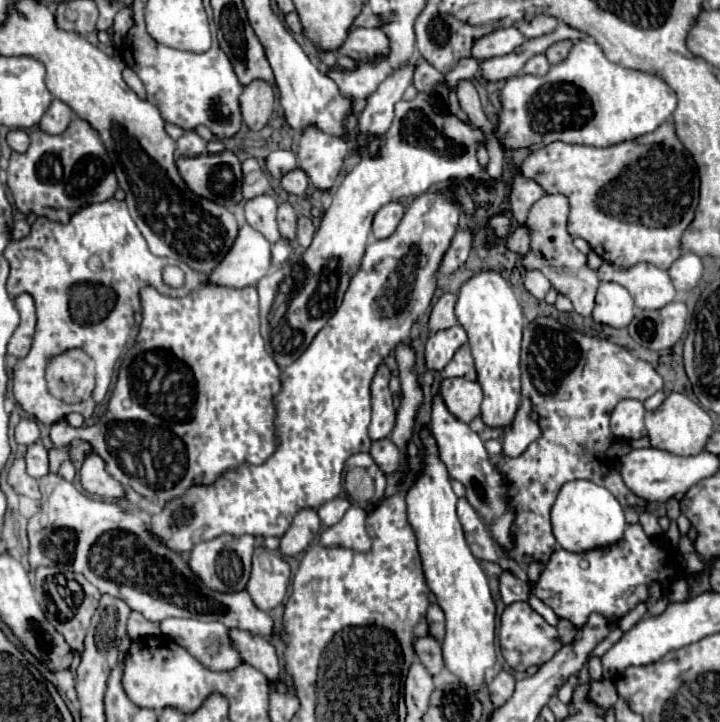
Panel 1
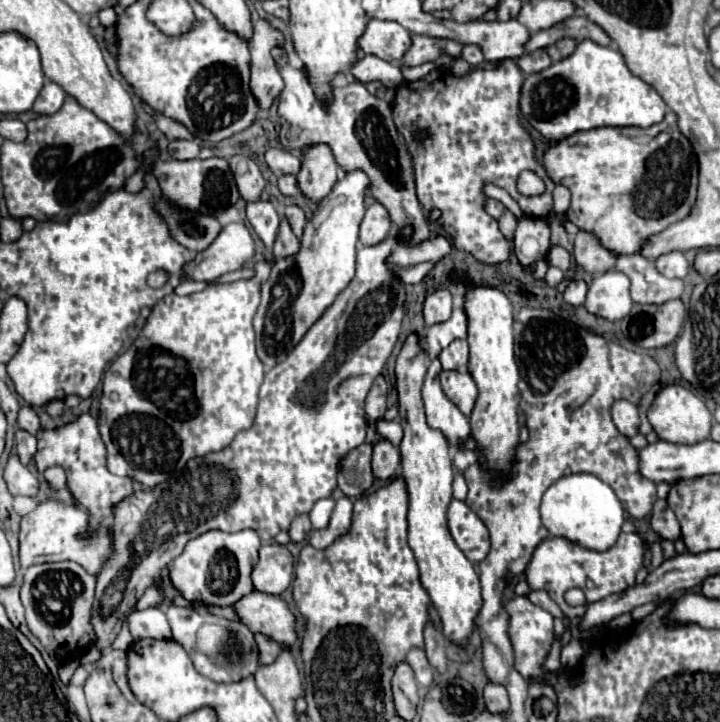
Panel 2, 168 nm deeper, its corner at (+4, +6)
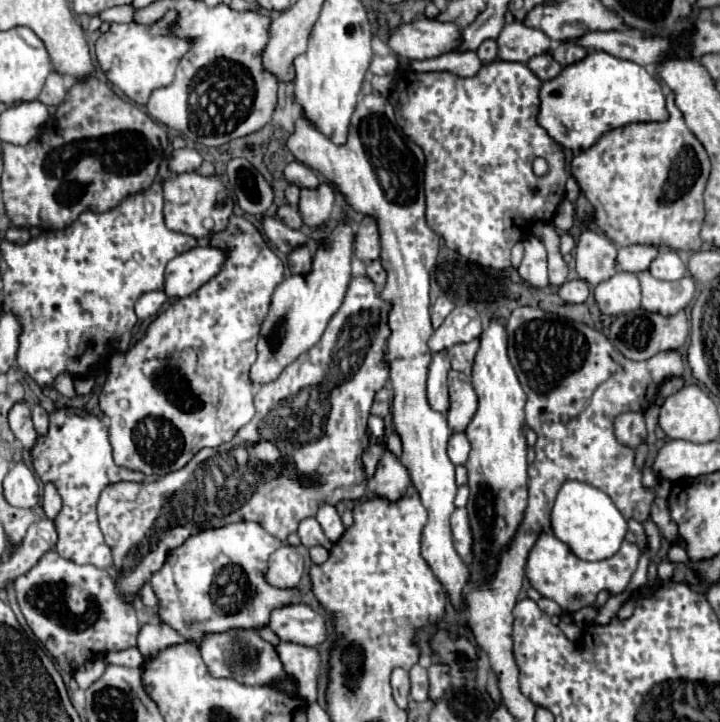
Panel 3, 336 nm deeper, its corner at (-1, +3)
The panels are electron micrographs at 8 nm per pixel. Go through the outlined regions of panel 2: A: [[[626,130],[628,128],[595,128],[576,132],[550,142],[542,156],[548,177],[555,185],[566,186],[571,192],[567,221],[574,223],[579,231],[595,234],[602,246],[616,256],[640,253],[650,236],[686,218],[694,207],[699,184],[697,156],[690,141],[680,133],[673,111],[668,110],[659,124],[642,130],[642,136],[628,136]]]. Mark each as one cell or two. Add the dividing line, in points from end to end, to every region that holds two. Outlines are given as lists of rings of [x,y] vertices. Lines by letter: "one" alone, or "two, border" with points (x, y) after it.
A: one

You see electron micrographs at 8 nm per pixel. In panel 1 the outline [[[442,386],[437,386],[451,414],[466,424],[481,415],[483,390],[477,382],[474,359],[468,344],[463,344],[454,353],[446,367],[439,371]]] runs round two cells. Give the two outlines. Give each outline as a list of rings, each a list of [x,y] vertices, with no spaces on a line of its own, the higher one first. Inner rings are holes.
[[[463,344],[454,353],[454,357],[446,367],[439,371],[440,380],[450,378],[464,378],[466,380],[477,381],[474,359],[468,344]]]
[[[457,377],[440,380],[439,383],[442,386],[437,386],[437,394],[458,420],[469,424],[481,415],[483,390],[477,381]]]

